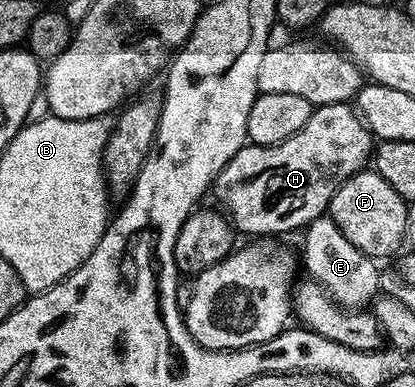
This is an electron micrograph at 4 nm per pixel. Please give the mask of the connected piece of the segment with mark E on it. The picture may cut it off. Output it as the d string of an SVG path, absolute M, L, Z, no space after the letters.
M329 214L306 224L301 235L300 259L306 262L305 274L315 279L339 305L347 309L362 309L379 294L378 286L382 283L378 276L379 264L370 256L360 253L360 249L356 249L356 245L352 245L352 241L340 233L340 225L336 225Z

